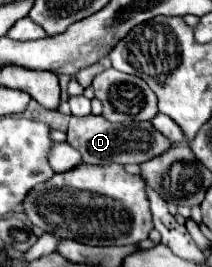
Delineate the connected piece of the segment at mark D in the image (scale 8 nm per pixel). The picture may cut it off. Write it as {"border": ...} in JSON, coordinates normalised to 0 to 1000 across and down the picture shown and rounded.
{"border":[[[340,434],[321,479],[321,539],[368,554],[406,614],[670,614],[811,554],[811,524],[755,502],[708,457],[528,464],[491,434]]]}

